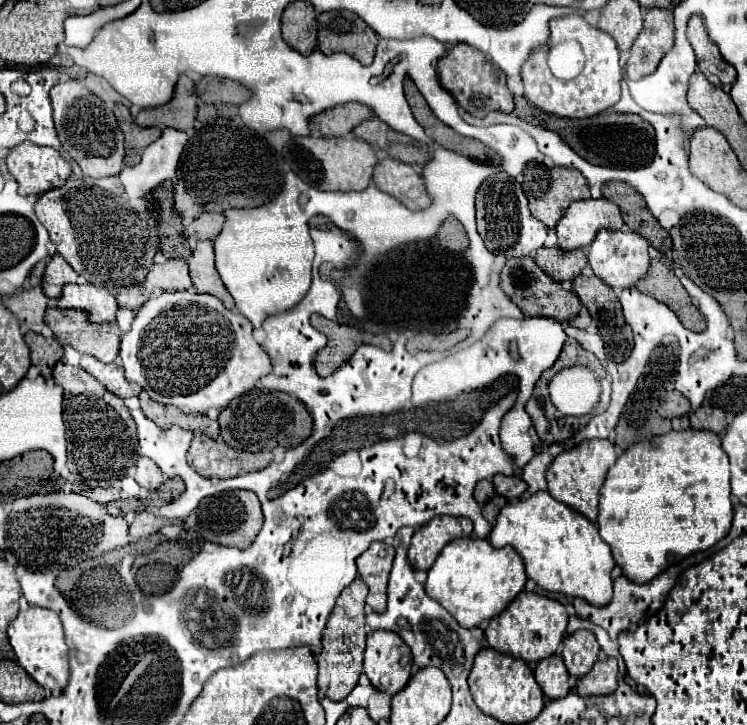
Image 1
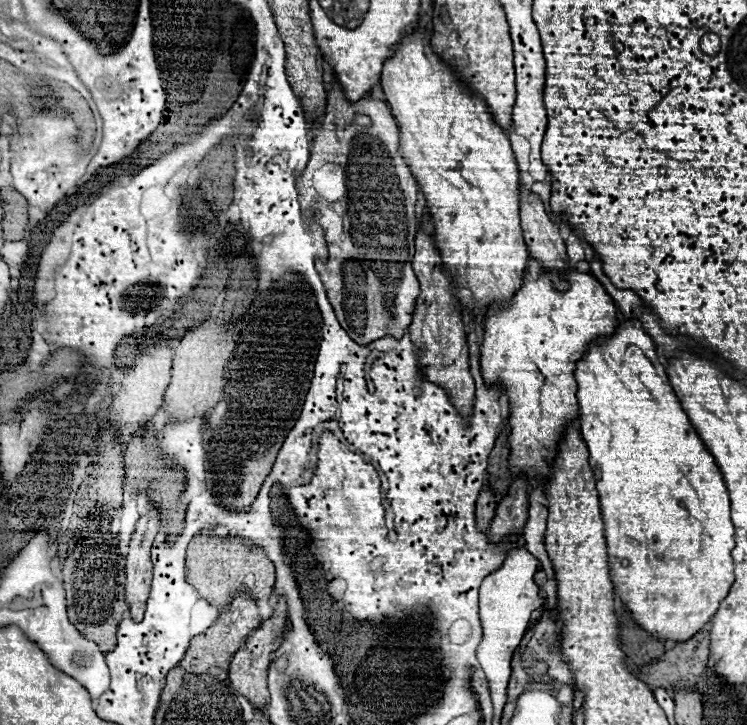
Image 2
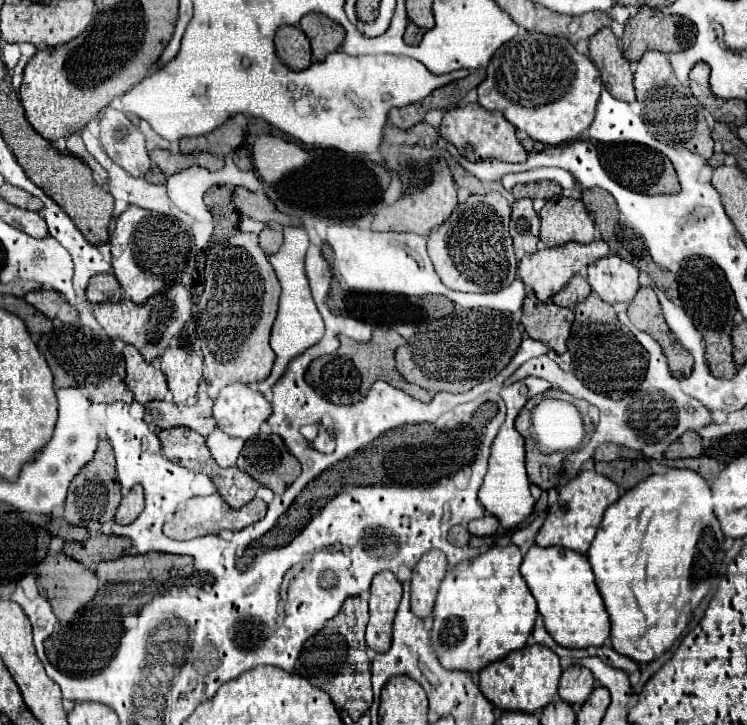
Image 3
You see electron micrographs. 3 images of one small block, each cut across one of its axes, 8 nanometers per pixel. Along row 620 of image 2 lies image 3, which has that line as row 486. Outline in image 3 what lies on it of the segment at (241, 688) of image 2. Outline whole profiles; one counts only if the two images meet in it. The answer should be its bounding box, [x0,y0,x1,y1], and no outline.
[238,434,300,494]

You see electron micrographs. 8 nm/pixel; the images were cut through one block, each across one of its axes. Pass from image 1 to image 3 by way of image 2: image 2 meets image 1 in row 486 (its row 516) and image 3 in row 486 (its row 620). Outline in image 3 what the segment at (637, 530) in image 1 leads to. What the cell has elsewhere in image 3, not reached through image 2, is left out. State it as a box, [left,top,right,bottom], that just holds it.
[588,468,724,664]

